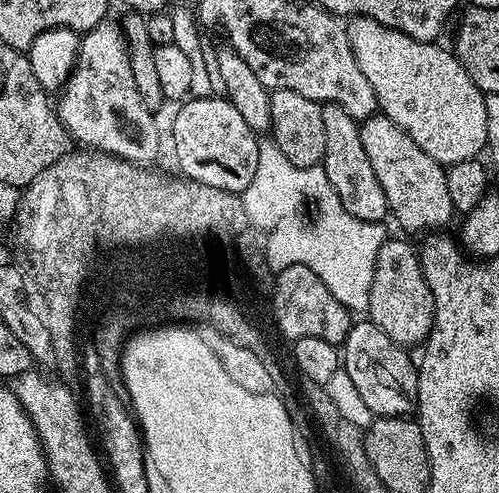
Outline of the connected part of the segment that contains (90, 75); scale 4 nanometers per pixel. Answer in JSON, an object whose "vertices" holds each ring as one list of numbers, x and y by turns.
{"vertices":[[112,20,95,24,95,28,84,31,80,44,77,65,59,91,61,99,55,102,61,122,82,147,129,163,155,161,161,150,161,130,135,84,129,46,120,25]]}

